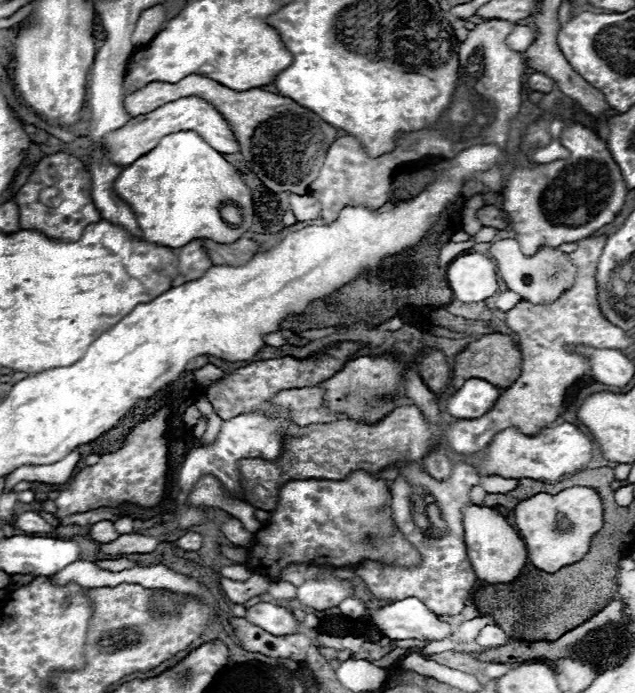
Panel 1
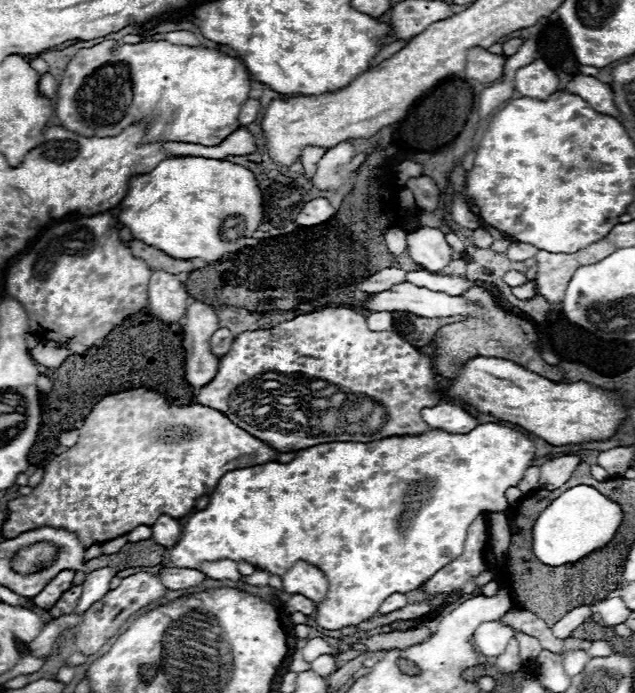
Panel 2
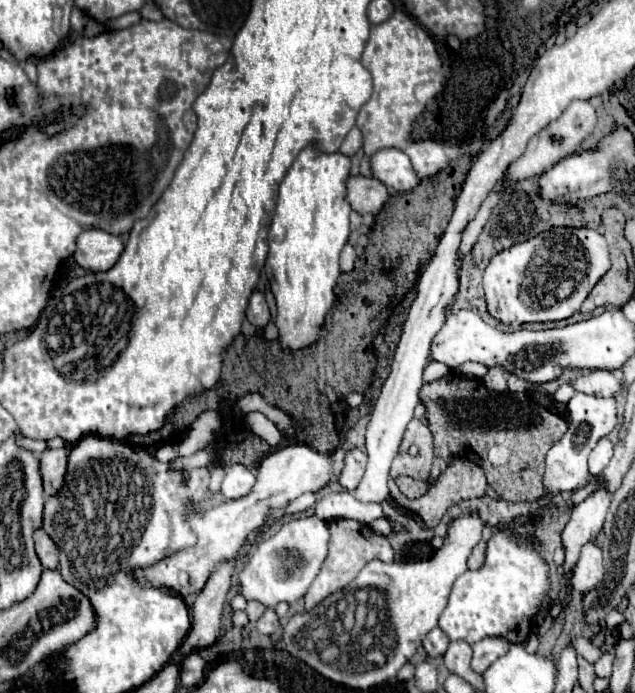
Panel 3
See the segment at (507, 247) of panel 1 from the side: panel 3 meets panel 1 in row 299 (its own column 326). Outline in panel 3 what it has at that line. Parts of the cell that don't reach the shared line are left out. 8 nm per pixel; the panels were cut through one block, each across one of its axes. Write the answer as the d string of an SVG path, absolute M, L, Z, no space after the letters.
M316 514L284 522L276 534L262 540L254 548L250 560L238 572L240 594L246 596L246 600L262 600L264 606L276 606L278 602L294 604L308 592L310 584L318 576L328 556L328 542L330 526Z

